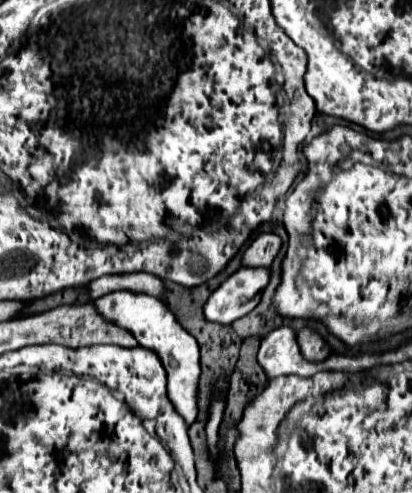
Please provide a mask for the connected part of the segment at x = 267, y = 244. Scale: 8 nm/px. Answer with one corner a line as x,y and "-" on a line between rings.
261,232
243,254
243,266
271,266
281,250
281,238
273,232

